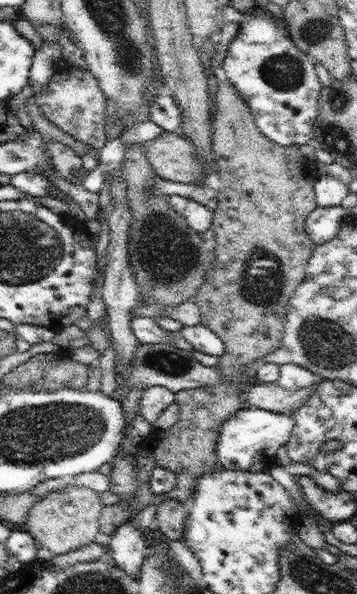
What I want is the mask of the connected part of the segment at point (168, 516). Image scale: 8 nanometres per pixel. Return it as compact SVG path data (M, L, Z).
M168 499L156 508L155 525L159 532L171 540L183 540L188 508L177 500Z

